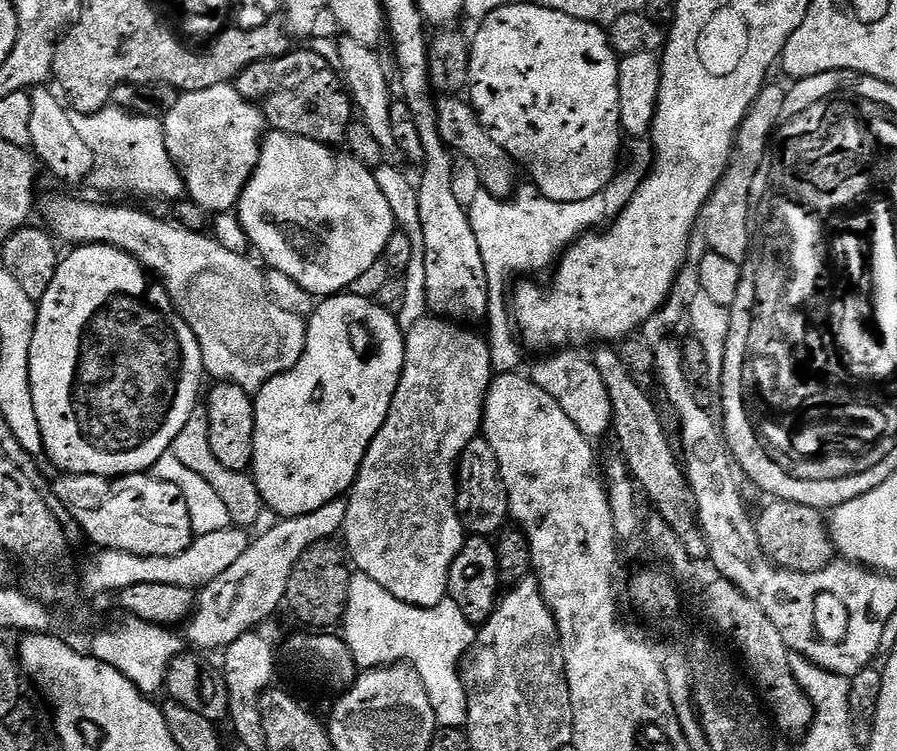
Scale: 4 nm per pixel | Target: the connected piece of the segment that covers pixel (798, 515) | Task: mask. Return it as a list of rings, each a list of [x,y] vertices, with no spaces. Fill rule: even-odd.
[[[773,499],[756,516],[754,523],[757,540],[765,556],[780,569],[794,572],[820,572],[834,560],[834,545],[826,516],[819,508],[798,502]]]

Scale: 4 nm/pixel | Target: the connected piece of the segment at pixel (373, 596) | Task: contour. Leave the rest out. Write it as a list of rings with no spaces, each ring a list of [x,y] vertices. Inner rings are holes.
[[[356,572],[349,582],[349,602],[345,608],[342,621],[343,640],[348,643],[350,654],[354,658],[357,669],[382,668],[386,664],[407,662],[418,670],[422,682],[426,686],[426,694],[430,694],[430,706],[434,706],[434,714],[439,727],[454,726],[464,728],[468,723],[468,692],[460,677],[460,661],[476,640],[477,625],[471,624],[458,610],[451,598],[446,598],[433,608],[420,608],[398,599],[390,590],[383,588],[366,574]]]

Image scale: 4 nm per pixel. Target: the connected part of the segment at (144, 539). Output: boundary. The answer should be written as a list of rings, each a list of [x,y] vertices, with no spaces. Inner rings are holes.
[[[71,474],[57,475],[57,480],[51,481],[50,490],[62,502],[62,506],[66,506],[66,510],[70,510],[72,517],[78,522],[83,535],[94,543],[100,544],[101,549],[117,548],[119,552],[133,552],[139,556],[173,556],[175,552],[186,550],[192,545],[194,533],[192,531],[192,523],[190,522],[190,514],[186,510],[186,498],[182,494],[182,490],[178,490],[178,486],[174,486],[165,480],[159,480],[157,476],[151,474],[137,474],[134,476],[118,476],[112,479],[106,476],[74,476]]]

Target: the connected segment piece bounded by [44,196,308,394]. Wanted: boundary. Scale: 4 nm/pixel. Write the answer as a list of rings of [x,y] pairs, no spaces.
[[[56,196],[44,208],[44,216],[48,219],[47,227],[50,229],[51,235],[57,241],[65,240],[68,246],[79,246],[81,244],[110,244],[115,248],[120,248],[124,252],[128,252],[139,264],[143,264],[149,273],[155,274],[158,277],[159,283],[164,285],[164,288],[170,294],[172,305],[175,306],[176,312],[186,322],[186,326],[190,326],[192,333],[198,338],[198,346],[202,350],[202,358],[204,359],[204,370],[209,377],[215,378],[220,382],[229,382],[242,386],[249,394],[259,392],[260,388],[270,378],[274,378],[278,374],[282,374],[286,370],[290,370],[298,362],[298,358],[302,358],[304,347],[306,346],[306,334],[308,329],[305,321],[299,316],[289,314],[287,310],[282,310],[282,306],[278,306],[272,301],[272,295],[268,292],[268,284],[264,281],[264,272],[261,269],[256,269],[251,264],[247,255],[239,256],[236,253],[231,253],[230,250],[224,249],[216,239],[211,235],[192,232],[189,229],[182,228],[177,224],[166,220],[159,220],[151,215],[148,210],[139,212],[136,208],[111,208],[108,204],[91,204],[88,200],[75,200],[72,196]]]

